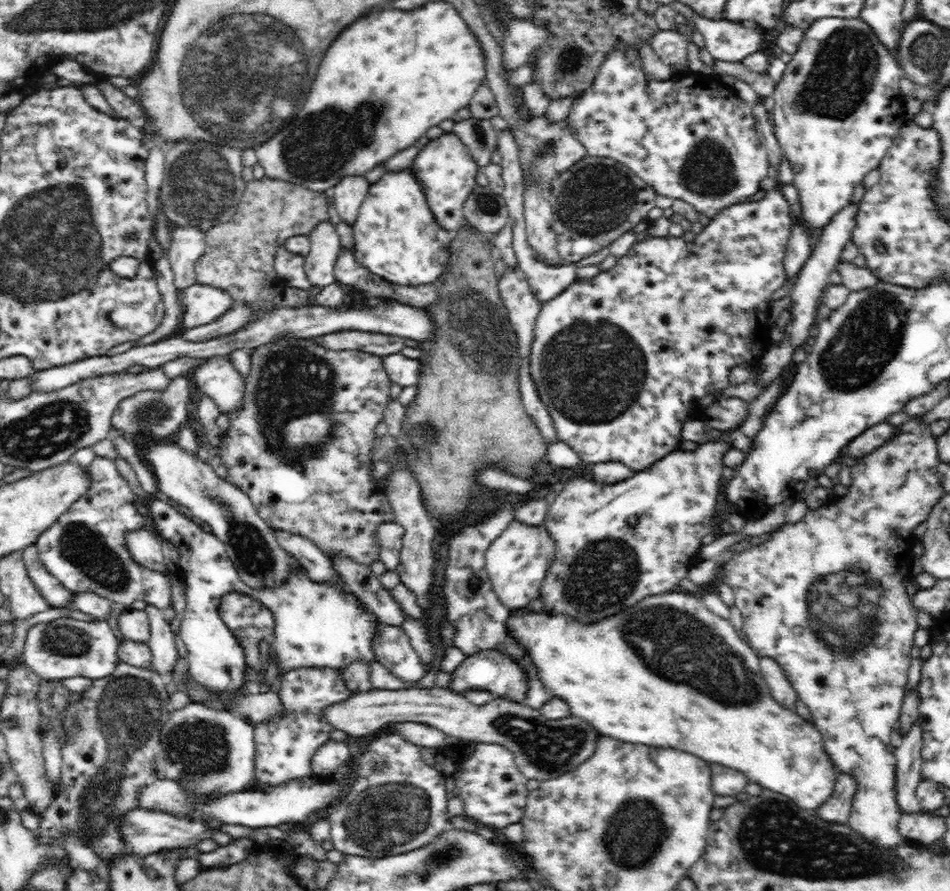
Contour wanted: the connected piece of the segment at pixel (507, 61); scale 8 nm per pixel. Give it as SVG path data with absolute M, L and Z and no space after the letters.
M510 18L501 44L503 70L516 70L528 63L529 56L542 45L546 45L548 38L549 32L529 19Z

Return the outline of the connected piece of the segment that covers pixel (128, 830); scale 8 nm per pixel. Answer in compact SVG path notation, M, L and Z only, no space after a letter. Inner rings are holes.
M134 808L130 812L126 812L120 820L120 835L126 846L131 849L133 854L146 856L163 849L182 849L189 848L194 850L198 842L202 839L211 838L215 840L219 846L233 841L233 837L220 831L220 829L210 829L204 821L188 821L186 818L170 815L168 812L152 811L144 808Z

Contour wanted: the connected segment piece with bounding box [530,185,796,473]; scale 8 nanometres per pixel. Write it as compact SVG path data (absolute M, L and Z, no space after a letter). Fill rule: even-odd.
M780 185L767 192L758 202L739 203L722 210L691 243L683 238L648 237L636 242L626 256L622 256L610 270L604 270L588 280L576 279L557 294L557 298L542 303L534 326L534 342L530 354L530 377L534 379L540 399L548 407L557 437L580 457L581 462L598 464L621 462L634 472L652 466L660 458L683 448L683 424L692 417L691 408L706 394L723 390L728 385L728 375L733 366L742 363L756 364L761 353L772 346L770 328L773 323L770 311L772 294L787 280L783 265L786 248L792 235L793 209L783 196Z

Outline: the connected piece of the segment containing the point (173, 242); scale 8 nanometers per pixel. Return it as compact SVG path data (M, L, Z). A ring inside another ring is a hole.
M172 226L167 257L174 273L177 290L186 290L196 284L195 266L205 252L205 232L194 227Z

